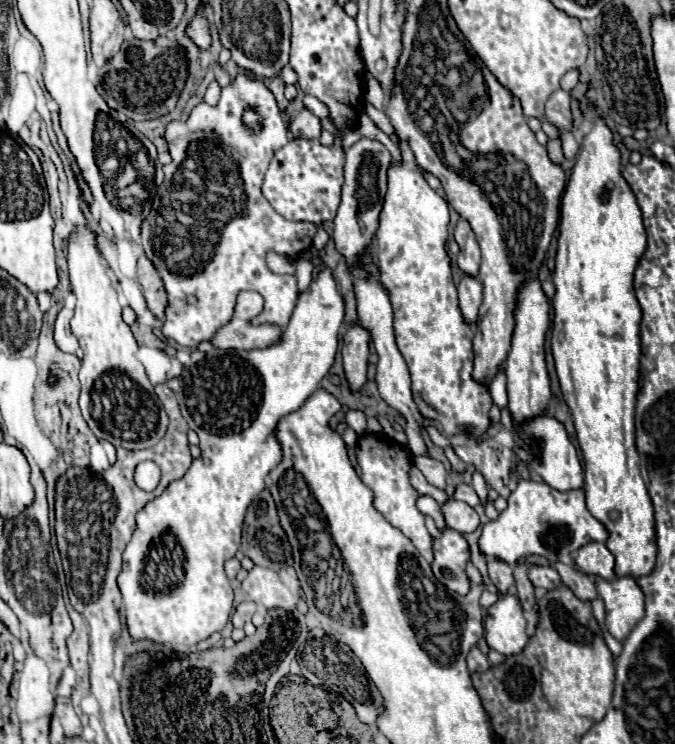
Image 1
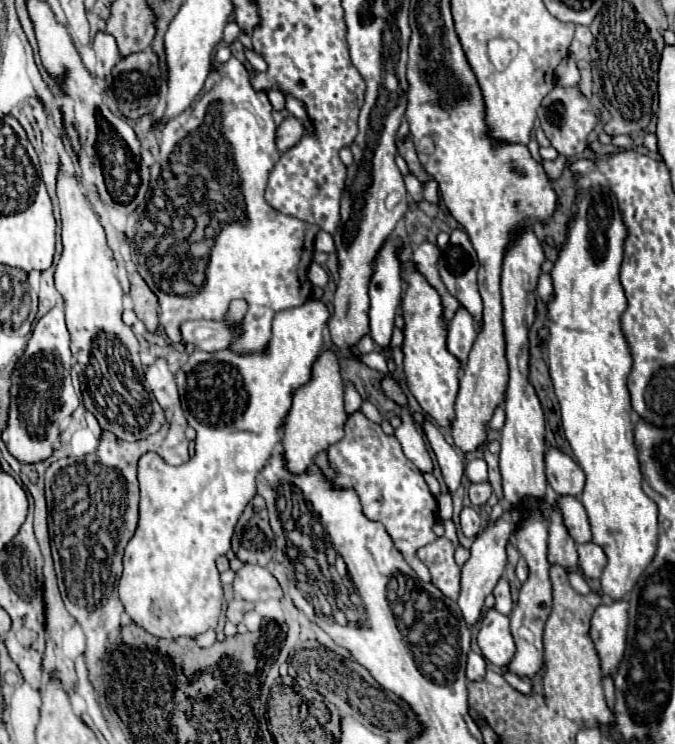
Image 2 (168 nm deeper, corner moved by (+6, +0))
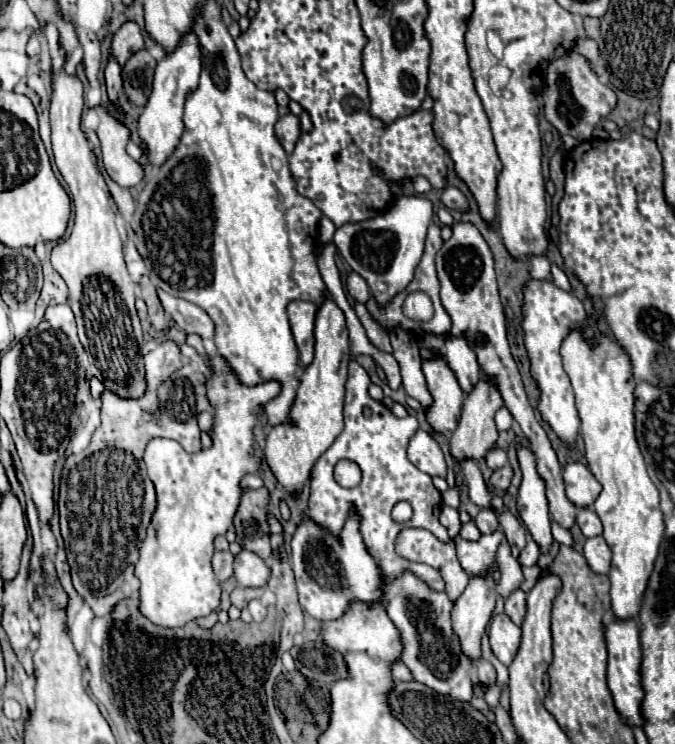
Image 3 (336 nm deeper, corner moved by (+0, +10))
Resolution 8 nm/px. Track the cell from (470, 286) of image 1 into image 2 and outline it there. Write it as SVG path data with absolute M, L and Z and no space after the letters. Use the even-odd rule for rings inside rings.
M460 305L448 327L448 351L456 355L462 363L466 363L470 347L476 339L476 333L478 329L474 323L474 317L466 311L466 307Z

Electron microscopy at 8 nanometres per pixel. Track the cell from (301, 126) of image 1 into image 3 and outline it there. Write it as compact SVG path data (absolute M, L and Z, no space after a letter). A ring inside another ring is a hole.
M292 113L280 117L280 119L276 121L274 133L276 133L280 145L284 147L284 151L286 151L286 153L292 153L292 149L294 149L298 137L300 137L300 123L298 123L298 117L292 115Z

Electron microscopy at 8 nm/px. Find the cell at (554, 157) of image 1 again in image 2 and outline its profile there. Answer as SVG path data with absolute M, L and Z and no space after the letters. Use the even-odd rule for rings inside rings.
M558 155L554 161L544 161L544 169L550 175L550 179L558 179L562 175L564 167L566 167L566 159L562 155Z

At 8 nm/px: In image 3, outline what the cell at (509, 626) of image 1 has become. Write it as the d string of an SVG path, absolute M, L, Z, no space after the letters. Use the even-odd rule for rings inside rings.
M500 613L490 621L490 629L488 629L488 637L490 637L490 649L494 653L494 657L504 663L506 667L514 661L514 655L520 647L520 627L514 625L510 621L508 615Z

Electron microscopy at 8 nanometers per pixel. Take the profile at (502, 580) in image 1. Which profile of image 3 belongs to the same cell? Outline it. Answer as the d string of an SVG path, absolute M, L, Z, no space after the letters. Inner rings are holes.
M516 589L508 599L506 599L506 615L516 623L522 625L526 617L526 593L522 589Z

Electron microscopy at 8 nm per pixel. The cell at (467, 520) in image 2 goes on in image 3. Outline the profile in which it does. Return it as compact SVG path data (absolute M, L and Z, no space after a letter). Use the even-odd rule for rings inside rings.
M482 509L474 521L476 521L476 525L478 525L478 529L480 529L482 535L486 535L486 533L494 533L494 531L500 529L498 517L496 517L496 513L494 513L492 509Z

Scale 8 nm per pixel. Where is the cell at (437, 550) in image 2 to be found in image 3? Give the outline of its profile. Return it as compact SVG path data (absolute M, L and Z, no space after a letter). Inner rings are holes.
M402 529L396 539L396 553L408 561L438 569L450 601L456 601L470 581L468 573L458 563L454 543L442 543L426 529Z

